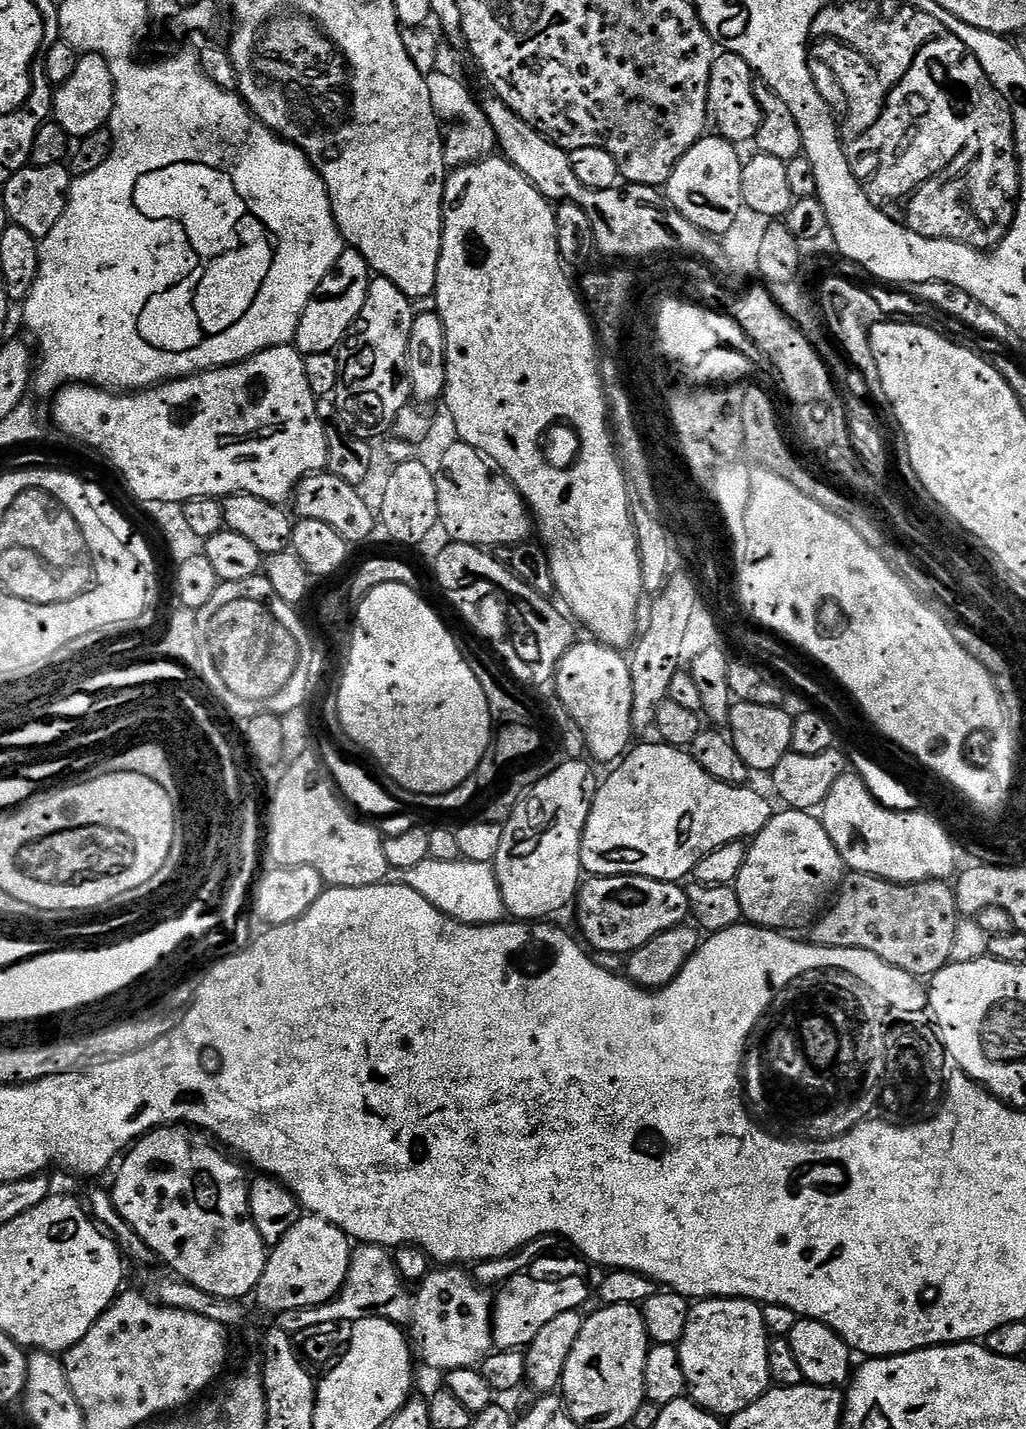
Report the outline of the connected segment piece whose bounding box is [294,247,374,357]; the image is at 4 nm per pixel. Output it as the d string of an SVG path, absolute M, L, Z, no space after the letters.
M345 247L344 253L332 267L331 274L321 282L312 301L306 306L302 322L298 322L294 347L305 357L336 352L343 345L358 314L362 314L362 306L366 306L366 294L370 290L372 279L374 273L366 258L362 258L356 248Z

